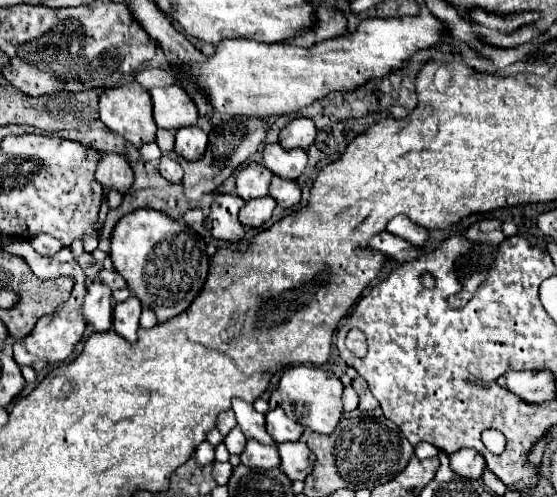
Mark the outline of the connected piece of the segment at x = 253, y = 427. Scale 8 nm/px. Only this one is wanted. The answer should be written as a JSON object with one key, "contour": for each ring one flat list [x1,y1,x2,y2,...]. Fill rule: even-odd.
{"contour":[[233,400,233,412,237,416,237,424,243,430,245,438,253,438,261,444,275,444,265,430,265,416,259,414,253,408,253,404,247,404,243,400]]}

